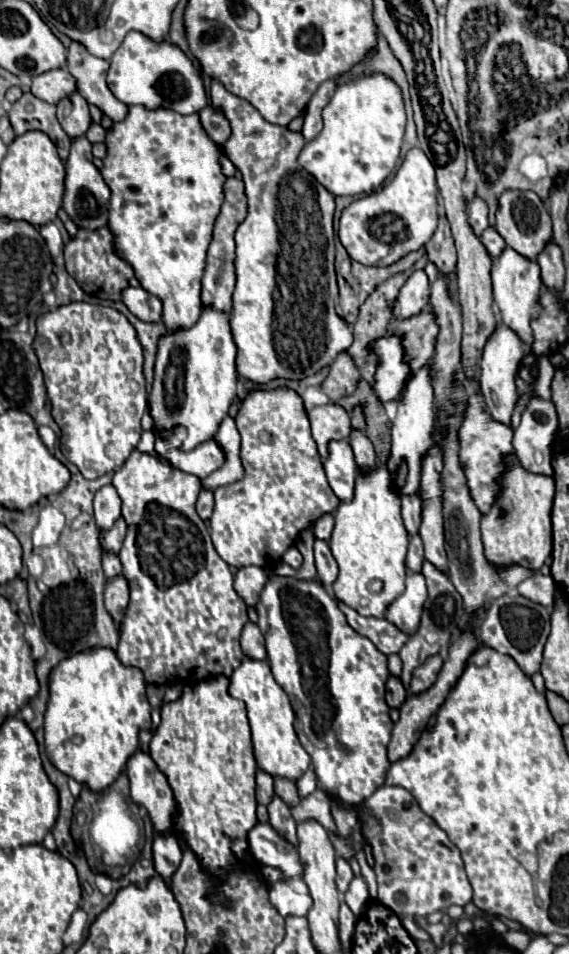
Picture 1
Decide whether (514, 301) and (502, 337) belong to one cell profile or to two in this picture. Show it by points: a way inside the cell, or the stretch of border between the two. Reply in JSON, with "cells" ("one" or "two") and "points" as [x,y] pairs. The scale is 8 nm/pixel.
{"cells":"two","points":[[499,320],[519,336],[522,345],[527,350]]}

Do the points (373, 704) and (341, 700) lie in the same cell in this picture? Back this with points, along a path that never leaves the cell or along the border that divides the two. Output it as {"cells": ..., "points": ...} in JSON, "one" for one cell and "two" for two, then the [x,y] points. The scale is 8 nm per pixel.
{"cells":"one","points":[[360,690]]}

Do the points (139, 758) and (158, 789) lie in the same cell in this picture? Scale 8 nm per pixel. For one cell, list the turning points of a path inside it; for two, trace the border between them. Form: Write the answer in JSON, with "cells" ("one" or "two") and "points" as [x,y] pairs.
{"cells":"one","points":[[152,768]]}

